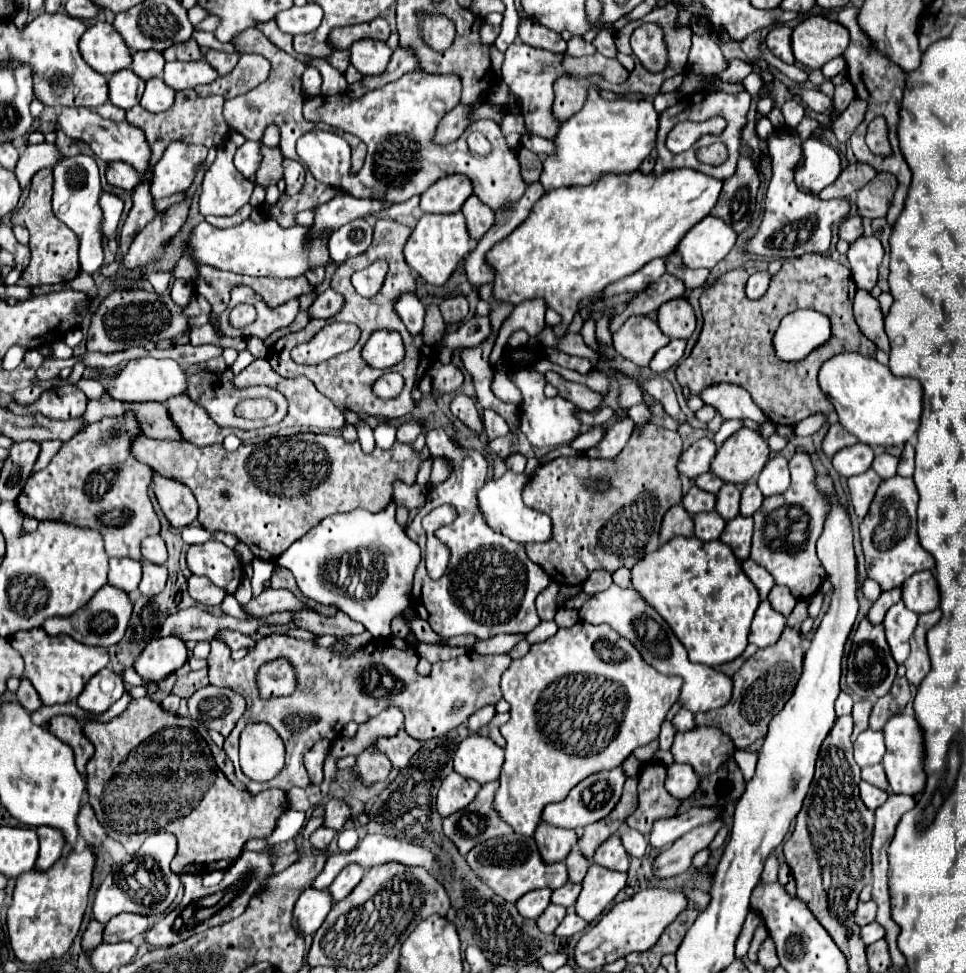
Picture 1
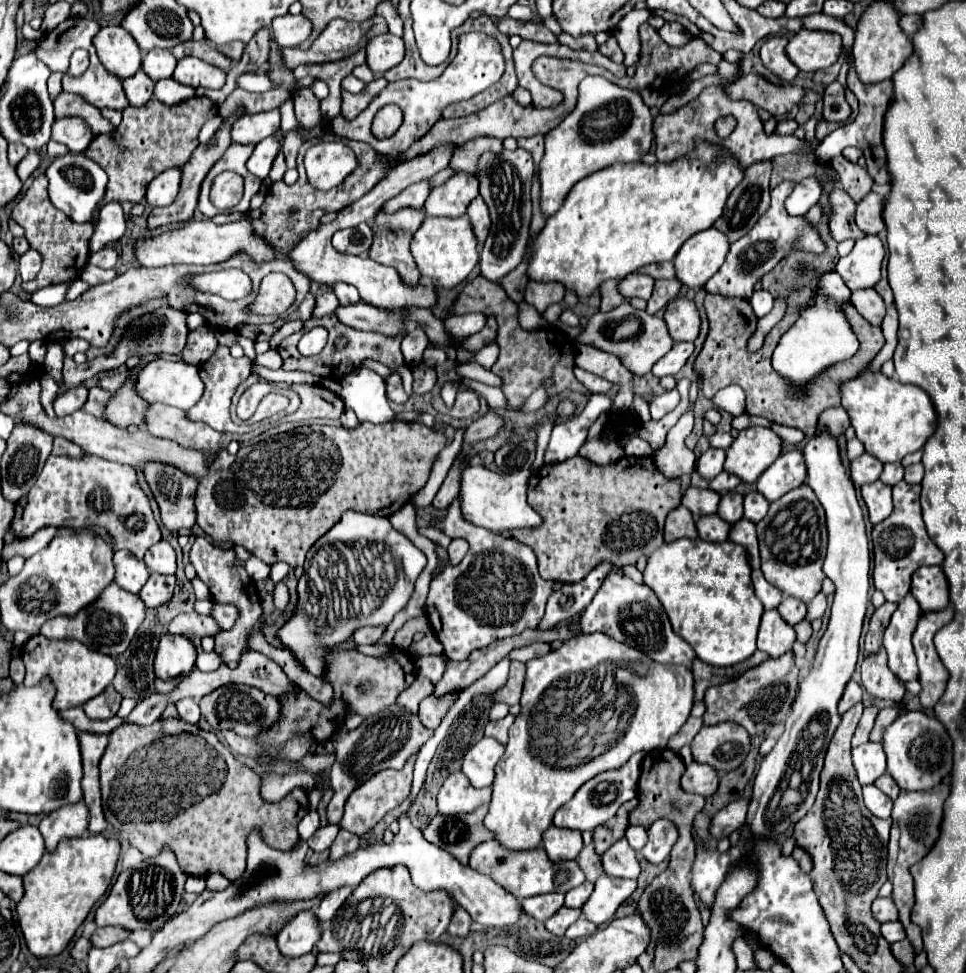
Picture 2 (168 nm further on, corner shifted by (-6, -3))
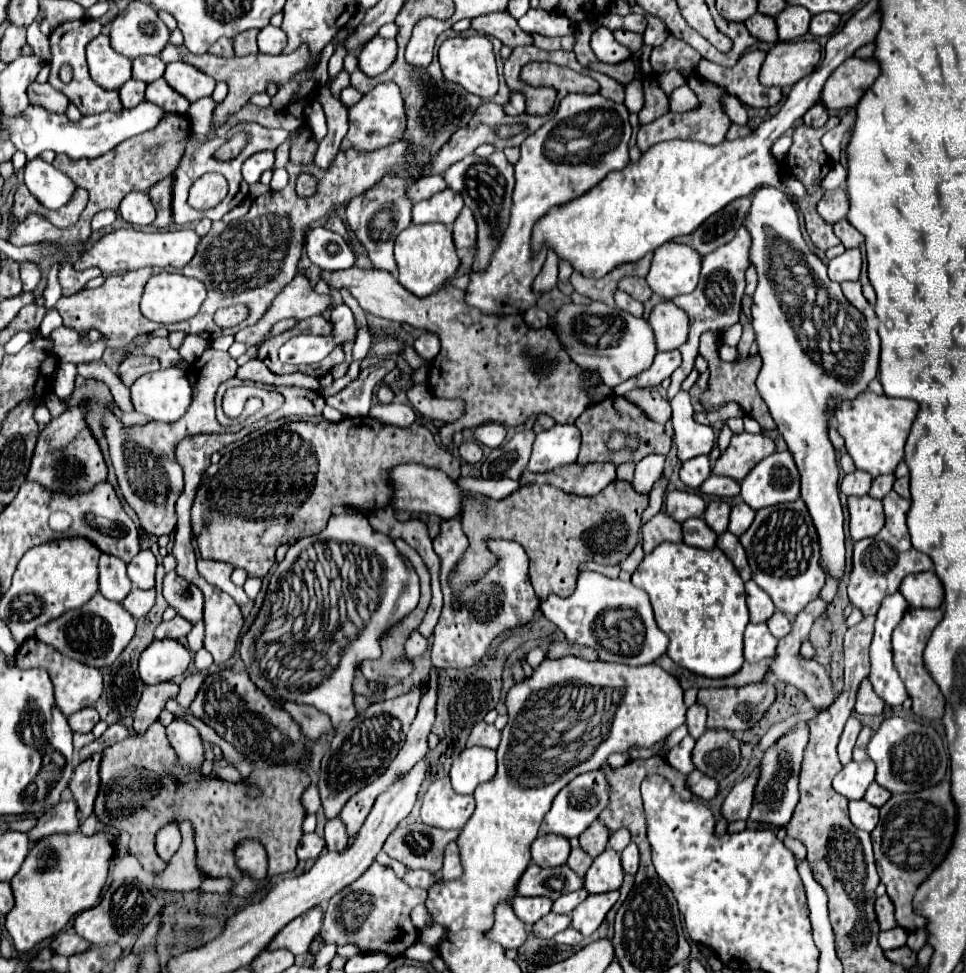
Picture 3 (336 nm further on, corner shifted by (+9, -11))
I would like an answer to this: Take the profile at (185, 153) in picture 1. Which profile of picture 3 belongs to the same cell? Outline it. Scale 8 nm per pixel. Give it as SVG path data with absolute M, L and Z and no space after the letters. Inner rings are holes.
M128 193L122 199L118 213L124 221L136 227L150 227L156 219L156 211L152 201L148 201L148 193Z

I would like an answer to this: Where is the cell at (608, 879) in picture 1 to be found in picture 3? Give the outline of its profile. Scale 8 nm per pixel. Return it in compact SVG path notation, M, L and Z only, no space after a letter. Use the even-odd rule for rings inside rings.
M618 891L588 895L588 899L582 901L572 911L572 927L578 929L584 937L592 935L600 927L600 923L604 921L604 917L612 909L612 905L618 901L618 897L620 897Z

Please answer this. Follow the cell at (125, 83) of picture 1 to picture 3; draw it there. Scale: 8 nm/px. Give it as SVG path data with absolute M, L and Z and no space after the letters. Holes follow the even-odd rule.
M136 79L126 81L126 85L120 87L122 105L124 105L126 109L136 107L140 101L144 101L144 89L146 89L146 83L144 83L144 81L136 81Z

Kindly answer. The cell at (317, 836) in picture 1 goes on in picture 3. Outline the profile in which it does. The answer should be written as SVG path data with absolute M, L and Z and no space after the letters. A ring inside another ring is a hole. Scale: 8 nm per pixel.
M304 833L300 839L300 845L296 849L298 859L306 861L306 859L318 859L318 855L324 849L324 839L318 837L316 833Z

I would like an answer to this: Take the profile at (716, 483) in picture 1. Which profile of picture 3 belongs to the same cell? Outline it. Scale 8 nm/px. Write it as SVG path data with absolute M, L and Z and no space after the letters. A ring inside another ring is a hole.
M710 475L702 487L704 493L708 495L718 495L718 497L736 497L740 493L740 483L732 477L720 477L720 475Z

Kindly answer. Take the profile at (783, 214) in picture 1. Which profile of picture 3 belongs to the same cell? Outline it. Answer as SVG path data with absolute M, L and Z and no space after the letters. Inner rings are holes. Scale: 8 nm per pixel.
M740 227L732 241L728 241L726 245L720 245L716 251L708 253L702 259L702 271L700 271L700 281L698 281L696 289L688 295L680 295L680 297L672 299L676 305L680 305L688 313L688 317L690 317L690 335L688 335L688 341L678 347L678 351L682 353L682 365L672 373L672 383L668 387L668 399L672 399L680 391L682 381L686 379L690 369L694 367L694 359L698 355L700 335L704 331L722 333L728 327L732 327L734 323L738 323L742 293L744 293L744 287L746 287L744 273L748 269L748 245L750 245L748 231L744 227Z

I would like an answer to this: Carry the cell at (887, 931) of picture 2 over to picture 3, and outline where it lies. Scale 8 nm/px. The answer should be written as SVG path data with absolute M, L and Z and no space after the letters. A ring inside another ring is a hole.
M894 927L892 931L882 931L880 933L880 947L882 949L898 949L904 947L908 939L908 933L902 927Z

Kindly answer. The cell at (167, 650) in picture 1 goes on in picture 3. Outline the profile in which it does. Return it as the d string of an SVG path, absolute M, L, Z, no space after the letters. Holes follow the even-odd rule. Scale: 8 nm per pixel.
M154 639L140 655L140 677L146 685L170 681L186 671L190 651L176 639Z

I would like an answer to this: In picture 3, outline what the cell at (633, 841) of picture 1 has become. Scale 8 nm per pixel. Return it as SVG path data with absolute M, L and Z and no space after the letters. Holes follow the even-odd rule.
M622 827L622 829L610 833L610 843L608 843L608 845L610 845L614 851L620 853L628 843L630 843L630 831L628 831L628 829Z

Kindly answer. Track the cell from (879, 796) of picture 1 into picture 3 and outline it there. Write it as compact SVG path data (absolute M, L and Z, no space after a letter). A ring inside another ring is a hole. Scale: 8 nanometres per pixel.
M864 799L850 801L850 819L852 819L854 827L870 833L878 823L878 809L868 805Z

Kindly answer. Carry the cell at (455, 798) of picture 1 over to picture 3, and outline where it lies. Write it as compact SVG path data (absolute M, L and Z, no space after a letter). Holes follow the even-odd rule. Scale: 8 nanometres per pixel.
M442 777L442 779L436 779L428 787L428 791L424 793L420 821L424 821L430 827L438 827L438 829L462 829L464 821L472 813L474 813L474 797L472 795L458 795L450 785L450 777Z

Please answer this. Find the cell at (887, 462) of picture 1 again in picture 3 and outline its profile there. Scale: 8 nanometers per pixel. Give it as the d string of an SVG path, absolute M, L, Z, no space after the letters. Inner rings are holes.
M880 475L880 477L876 477L874 483L872 483L872 489L870 489L870 497L882 499L884 495L888 495L892 491L894 481L896 481L894 475Z

